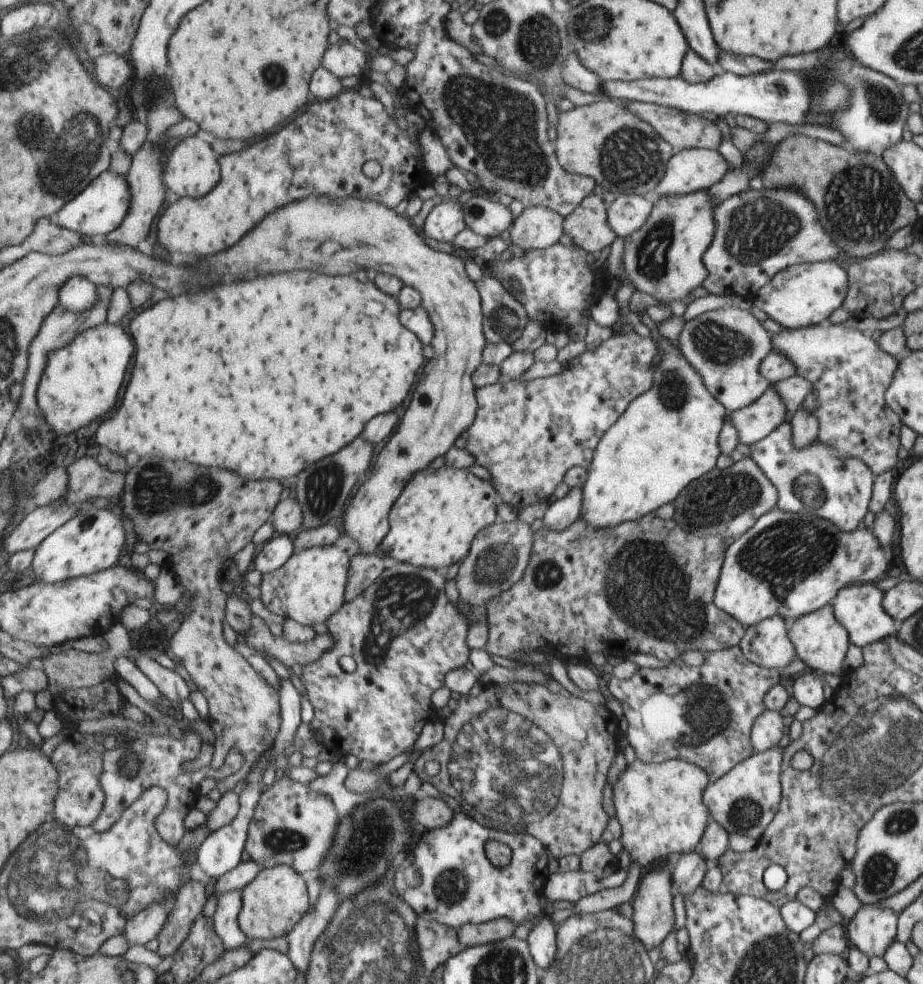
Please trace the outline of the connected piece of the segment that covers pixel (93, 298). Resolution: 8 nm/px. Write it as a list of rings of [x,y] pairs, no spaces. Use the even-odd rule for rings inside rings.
[[[84,276],[74,277],[60,293],[60,306],[64,306],[70,312],[86,312],[94,308],[101,300],[101,290],[90,278]]]

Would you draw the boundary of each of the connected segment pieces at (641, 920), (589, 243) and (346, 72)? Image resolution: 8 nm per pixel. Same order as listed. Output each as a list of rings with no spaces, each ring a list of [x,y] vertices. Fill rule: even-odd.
[[[654,870],[639,881],[638,890],[631,902],[633,906],[634,937],[646,949],[656,948],[674,928],[672,912],[672,884],[670,872]]]
[[[594,193],[586,196],[586,199],[568,217],[563,218],[563,234],[568,235],[577,247],[592,254],[598,255],[602,248],[614,242],[616,236],[612,230],[609,222],[606,222],[606,206],[602,198],[594,196]]]
[[[342,40],[329,49],[323,67],[340,79],[360,76],[366,68],[366,56],[358,48],[354,48],[354,44]]]

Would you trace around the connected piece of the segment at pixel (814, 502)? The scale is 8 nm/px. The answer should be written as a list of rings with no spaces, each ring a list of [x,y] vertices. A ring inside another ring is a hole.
[[[788,420],[777,430],[774,430],[769,437],[750,446],[751,458],[756,460],[758,466],[777,488],[777,508],[786,513],[807,514],[808,512],[817,515],[819,518],[832,522],[841,532],[854,533],[864,520],[870,504],[874,474],[870,468],[858,458],[847,457],[840,459],[837,454],[832,454],[833,449],[827,445],[818,443],[817,440],[803,450],[793,448],[792,427]]]

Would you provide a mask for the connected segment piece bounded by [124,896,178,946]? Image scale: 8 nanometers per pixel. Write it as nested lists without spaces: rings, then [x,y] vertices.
[[[178,896],[162,905],[150,906],[150,909],[138,914],[137,917],[133,917],[124,934],[129,945],[145,945],[158,939],[158,936],[165,930],[171,910],[177,902]]]

